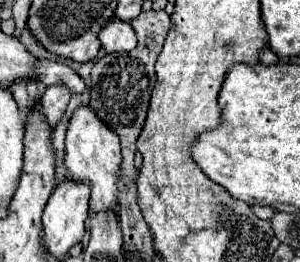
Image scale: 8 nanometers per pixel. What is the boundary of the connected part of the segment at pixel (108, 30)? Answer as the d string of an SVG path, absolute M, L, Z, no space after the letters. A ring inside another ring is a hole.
M118 19L110 21L100 31L100 43L106 49L106 53L120 53L120 51L132 51L136 47L136 35L130 23L122 23Z

